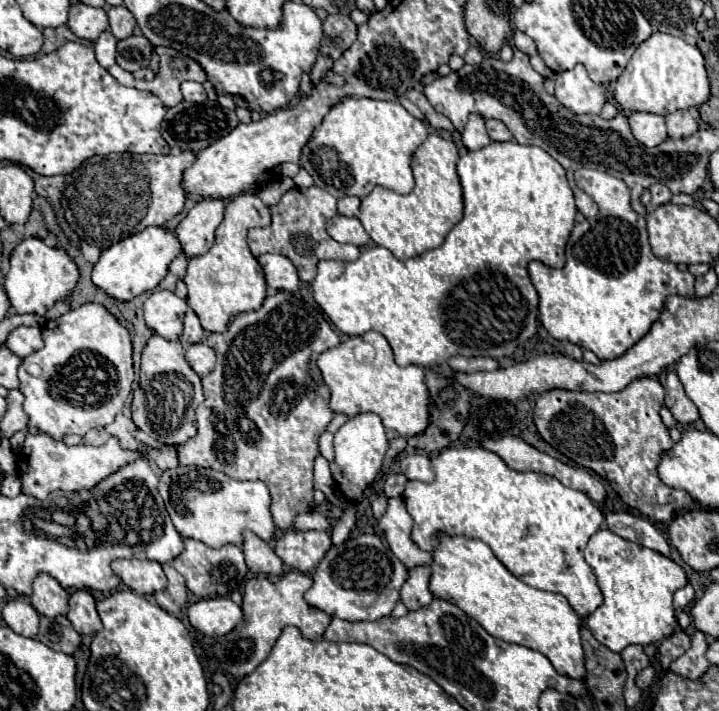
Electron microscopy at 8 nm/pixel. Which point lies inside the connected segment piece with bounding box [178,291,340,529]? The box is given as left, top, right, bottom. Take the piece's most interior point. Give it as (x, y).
(266, 405)

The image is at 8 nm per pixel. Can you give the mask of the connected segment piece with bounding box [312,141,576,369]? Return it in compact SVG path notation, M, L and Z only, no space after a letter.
M492 141L488 147L482 147L478 151L468 151L460 157L458 161L458 175L462 181L462 189L464 189L464 217L462 221L448 233L446 241L438 247L432 249L424 255L400 261L396 259L388 249L384 247L368 247L362 249L360 257L352 263L346 261L336 261L336 259L328 259L328 261L320 261L318 263L318 275L312 283L312 293L314 293L314 301L322 307L322 311L328 315L328 319L338 327L338 331L356 337L356 335L364 335L366 331L378 331L382 333L390 347L394 349L394 357L398 365L420 365L420 367L432 367L436 369L438 365L442 365L450 355L464 355L464 357L478 357L478 355L488 355L494 359L502 359L502 357L510 357L514 355L514 351L526 343L532 335L536 335L536 321L538 321L538 293L534 289L534 285L528 281L528 263L532 259L542 261L548 267L556 267L560 269L564 265L564 247L566 241L570 237L570 231L574 227L574 217L576 217L576 205L574 205L574 193L568 185L566 179L566 171L564 167L552 157L548 155L544 149L534 147L534 145L520 145L518 141L506 141L506 143L498 143Z

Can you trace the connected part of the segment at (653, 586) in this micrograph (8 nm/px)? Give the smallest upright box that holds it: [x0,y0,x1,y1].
[584,527,688,653]

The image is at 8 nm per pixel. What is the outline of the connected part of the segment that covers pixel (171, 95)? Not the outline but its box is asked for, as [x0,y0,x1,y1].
[108,47,206,107]

